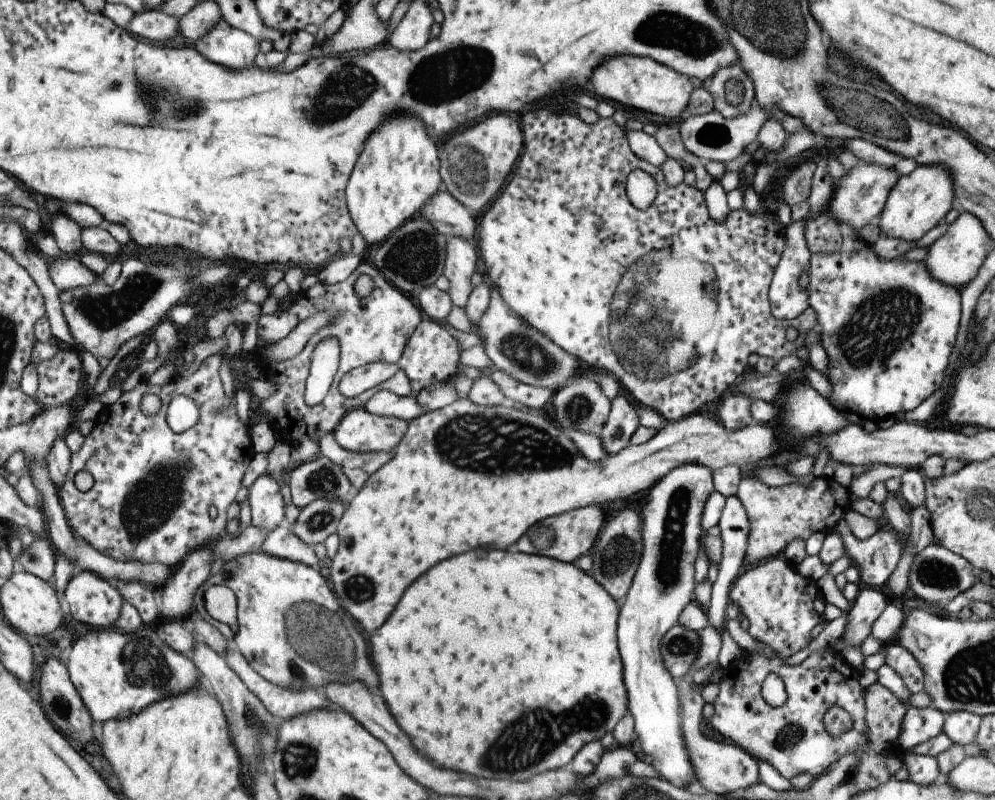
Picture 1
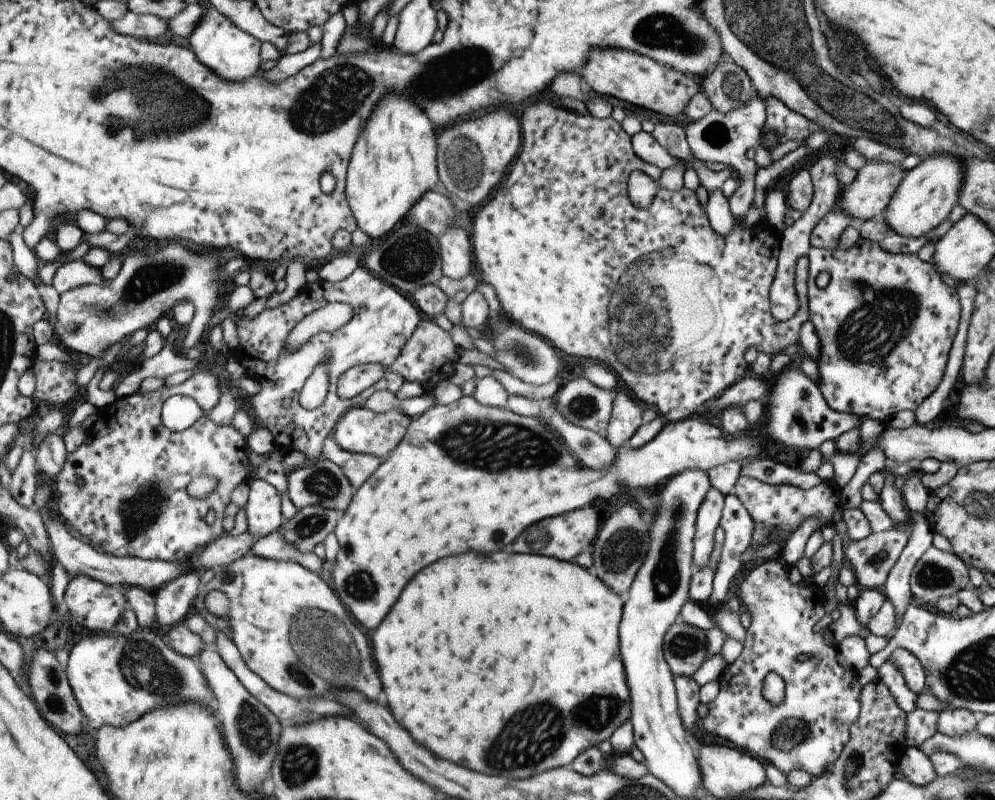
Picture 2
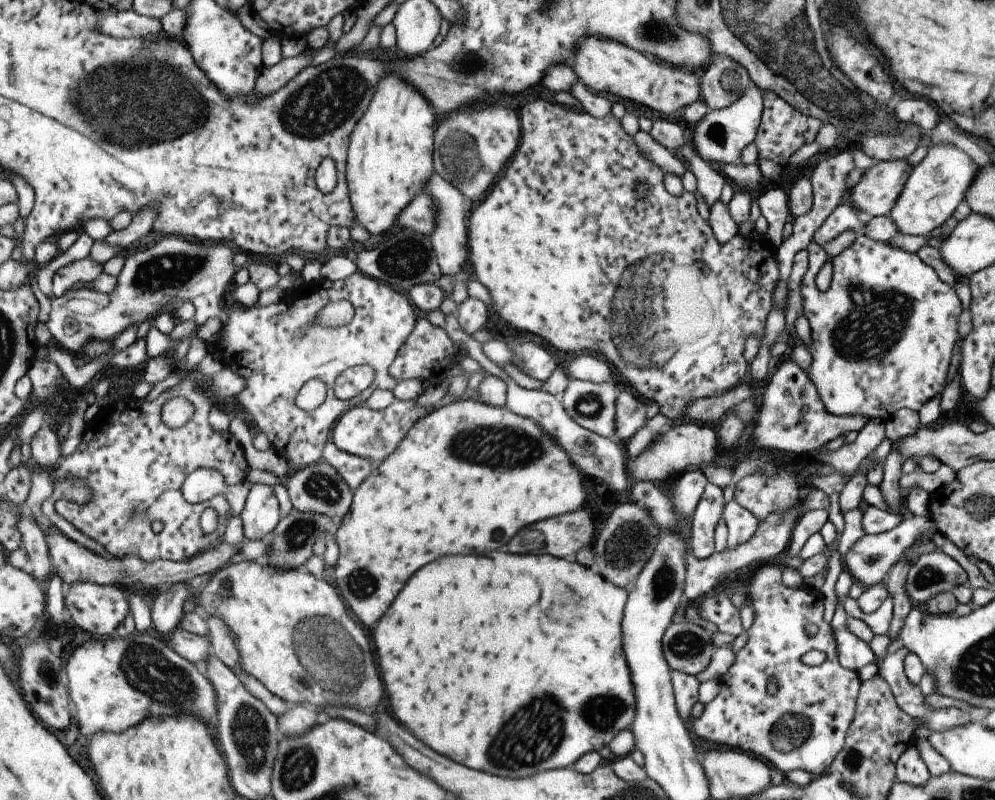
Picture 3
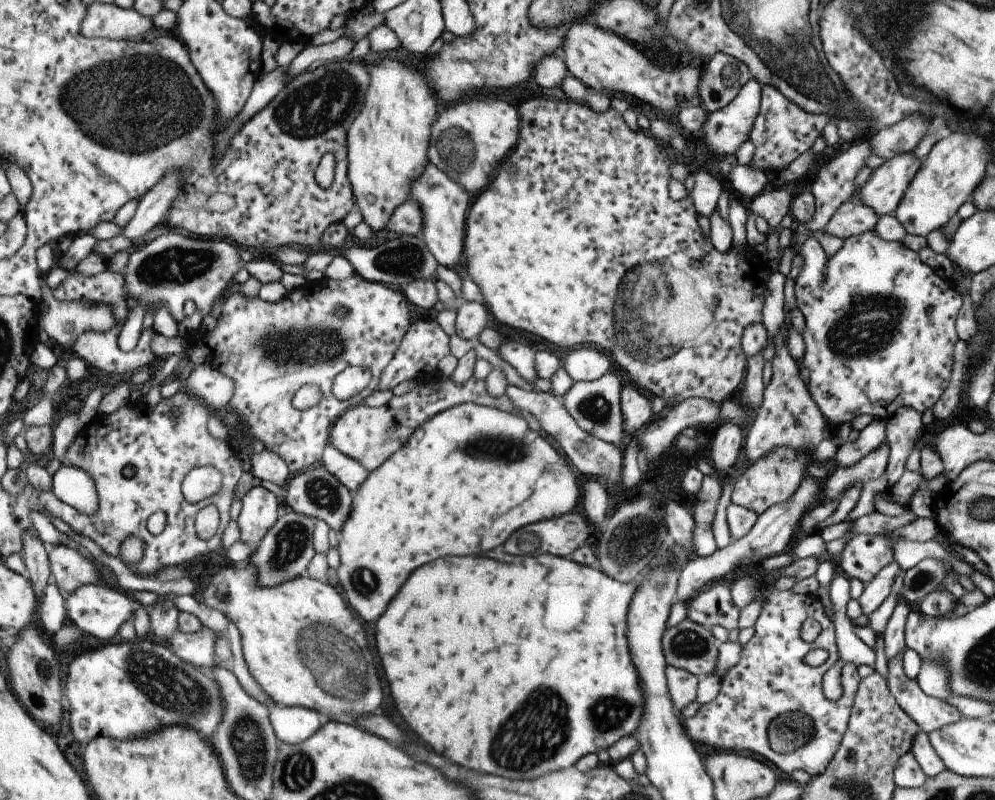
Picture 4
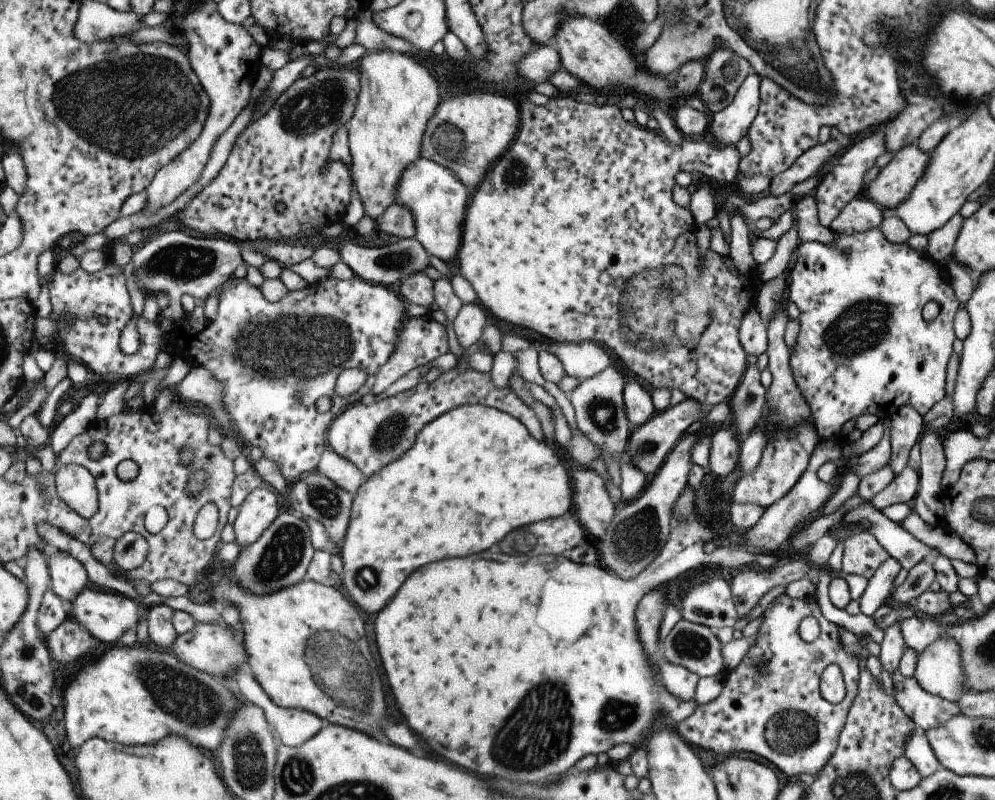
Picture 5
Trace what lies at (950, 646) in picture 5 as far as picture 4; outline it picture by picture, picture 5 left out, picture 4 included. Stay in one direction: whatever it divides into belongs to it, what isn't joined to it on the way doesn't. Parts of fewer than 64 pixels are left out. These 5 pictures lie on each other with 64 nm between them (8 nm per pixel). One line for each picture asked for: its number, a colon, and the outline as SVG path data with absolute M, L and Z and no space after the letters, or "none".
4: M921 662L921 670L917 674L917 684L923 690L923 694L937 698L937 700L945 700L947 696L951 696L949 690L949 666L945 666L943 662Z

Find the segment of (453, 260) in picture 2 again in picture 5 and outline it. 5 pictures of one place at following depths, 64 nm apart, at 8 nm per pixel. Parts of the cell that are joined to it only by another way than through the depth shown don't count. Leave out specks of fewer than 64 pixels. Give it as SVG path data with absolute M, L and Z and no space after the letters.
M429 158L417 160L409 166L397 188L397 204L405 204L413 210L419 230L417 238L423 246L427 246L431 256L437 256L443 262L459 258L463 248L463 220L465 208L469 206L469 190L455 172Z

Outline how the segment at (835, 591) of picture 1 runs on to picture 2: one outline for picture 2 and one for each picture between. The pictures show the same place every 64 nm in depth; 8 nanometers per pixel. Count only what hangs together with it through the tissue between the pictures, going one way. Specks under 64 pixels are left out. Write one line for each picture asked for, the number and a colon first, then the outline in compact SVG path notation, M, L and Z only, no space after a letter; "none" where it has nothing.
2: M839 602L839 604L837 604L837 610L841 612L841 616L823 630L823 640L825 640L829 646L835 648L835 644L841 644L841 640L847 638L847 636L859 636L859 638L863 638L863 640L869 636L869 630L859 626L851 604L841 604L841 602Z

